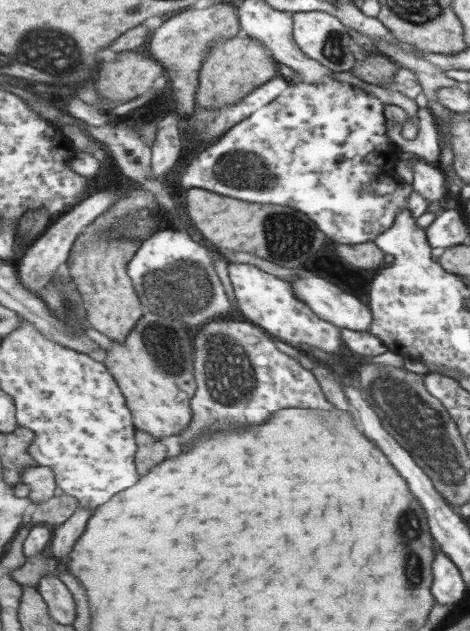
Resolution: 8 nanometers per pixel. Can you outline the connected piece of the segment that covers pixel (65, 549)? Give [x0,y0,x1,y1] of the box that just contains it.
[49,508,92,560]

